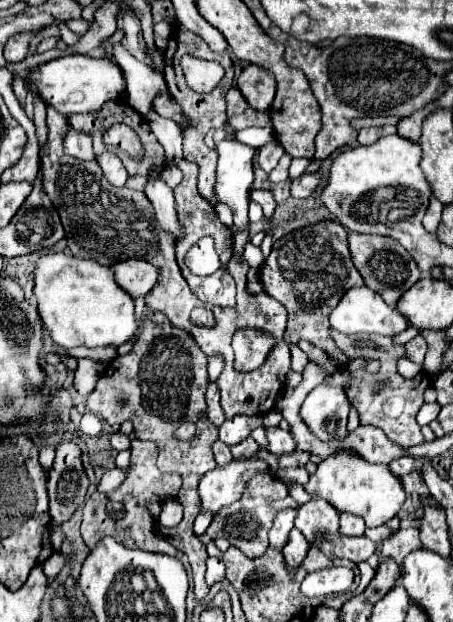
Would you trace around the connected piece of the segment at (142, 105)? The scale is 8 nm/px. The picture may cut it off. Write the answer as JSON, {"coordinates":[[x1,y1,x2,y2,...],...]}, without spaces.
{"coordinates":[[120,42,114,44,114,60,122,70,124,82,126,82,126,96,128,104,138,110,142,116,146,116,152,110,152,100,156,96,168,94,164,76,150,70,144,62,134,60,126,50,122,50]]}

